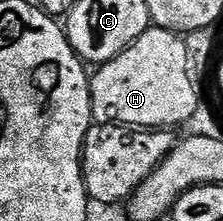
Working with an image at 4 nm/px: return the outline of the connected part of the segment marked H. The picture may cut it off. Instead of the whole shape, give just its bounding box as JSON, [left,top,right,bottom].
[91,25,200,128]

